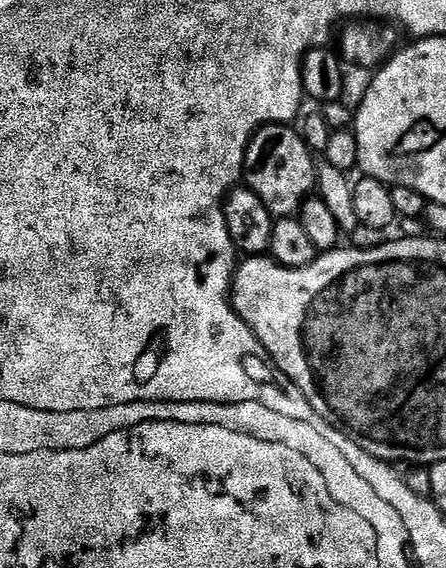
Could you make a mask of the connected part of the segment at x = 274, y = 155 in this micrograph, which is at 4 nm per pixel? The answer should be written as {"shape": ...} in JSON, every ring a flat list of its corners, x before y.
{"shape":[[275,124,260,127,250,137,242,173,245,185,264,200,264,208,277,220,295,217,306,199,315,193,318,167,314,151,308,148,298,130,290,124]]}

